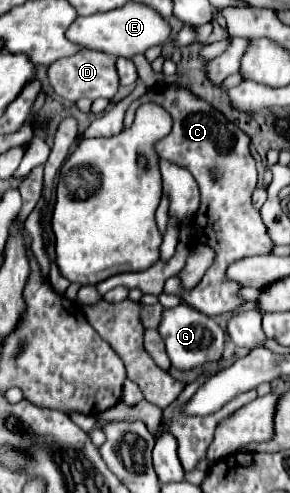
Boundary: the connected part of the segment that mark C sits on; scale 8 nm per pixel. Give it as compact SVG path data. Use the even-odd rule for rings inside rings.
M165 85L163 89L151 89L143 97L139 97L127 109L125 129L131 127L135 119L135 109L147 101L159 103L173 117L171 133L155 143L157 155L189 169L201 189L201 205L193 219L193 243L203 243L215 249L215 261L195 289L183 291L179 279L171 277L165 283L165 293L179 295L187 305L195 307L205 315L237 311L243 299L239 299L237 295L239 285L225 277L229 263L249 255L267 255L273 247L271 239L267 237L267 229L261 221L261 215L251 203L251 193L257 187L257 169L249 153L249 137L239 127L235 127L235 123L231 123L221 111L215 111L215 107L203 103L203 99L195 99L195 95L191 95L191 91L181 85ZM209 169L219 171L217 181L209 175Z

